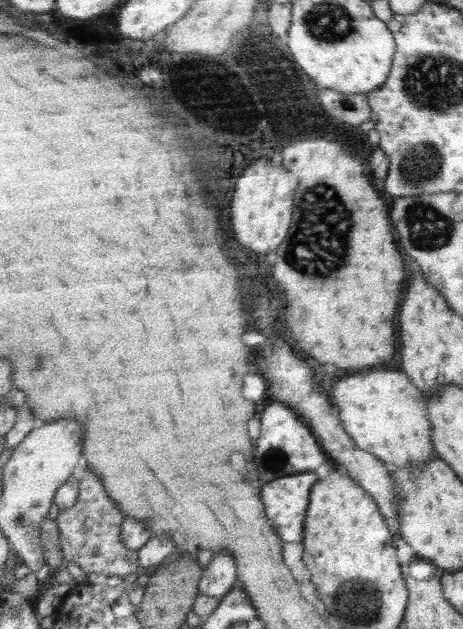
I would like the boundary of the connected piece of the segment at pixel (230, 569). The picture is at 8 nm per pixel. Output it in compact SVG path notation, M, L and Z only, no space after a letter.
M219 553L206 567L200 593L224 598L241 581L238 565L231 553Z

